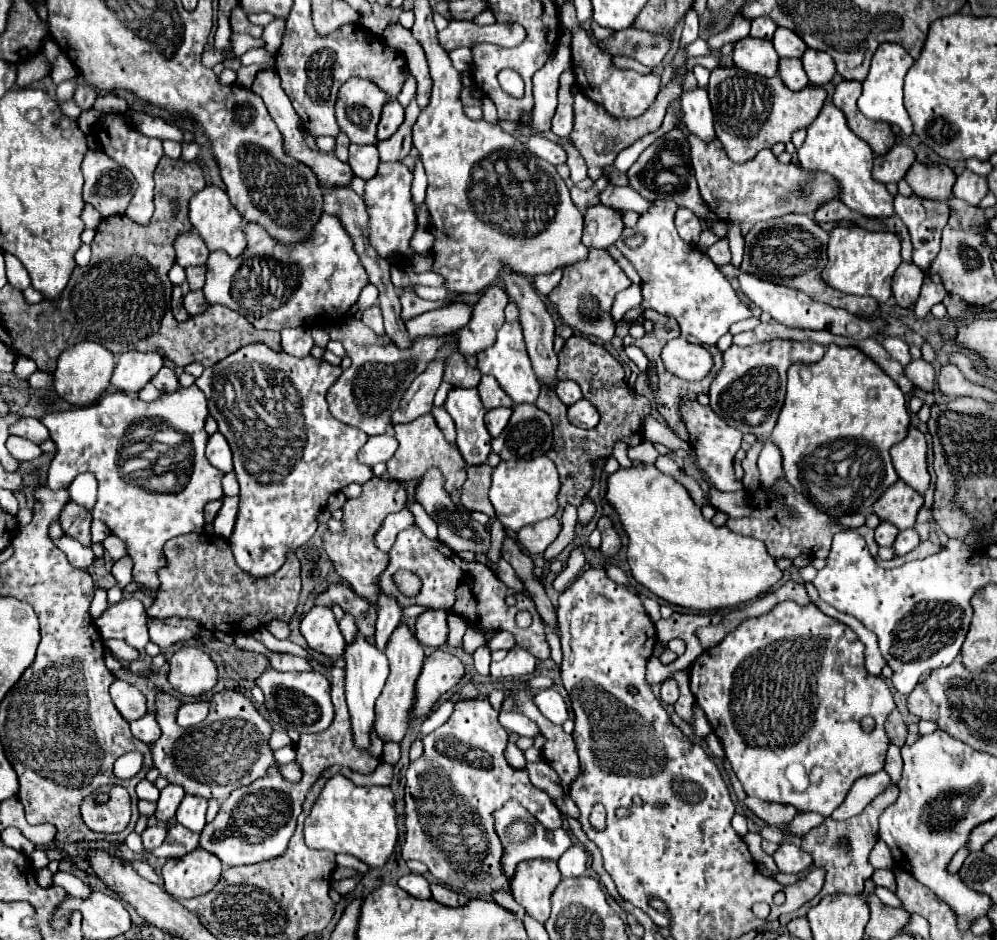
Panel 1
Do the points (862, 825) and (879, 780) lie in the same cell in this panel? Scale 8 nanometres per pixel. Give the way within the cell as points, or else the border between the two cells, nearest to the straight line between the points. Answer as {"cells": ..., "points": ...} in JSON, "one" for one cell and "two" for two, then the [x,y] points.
{"cells":"two","points":[[831,816],[835,820],[845,821],[861,815],[862,811],[872,802],[872,799],[891,784]]}

